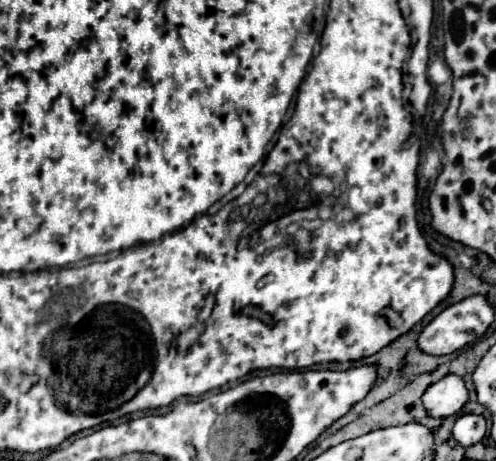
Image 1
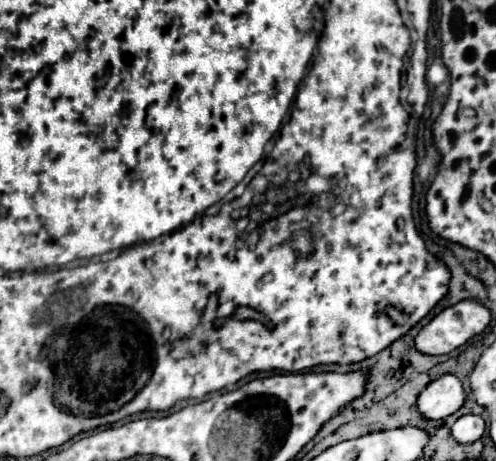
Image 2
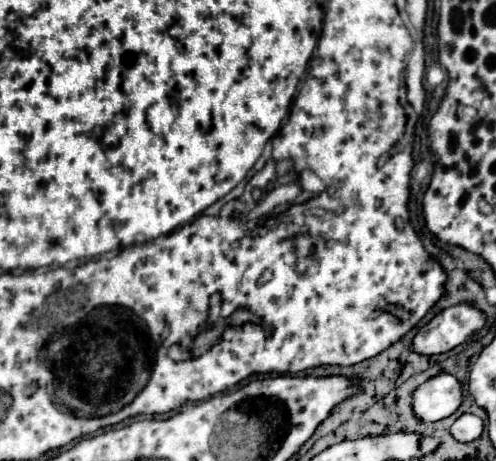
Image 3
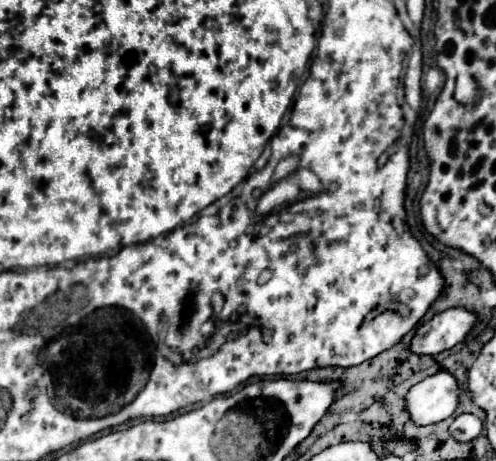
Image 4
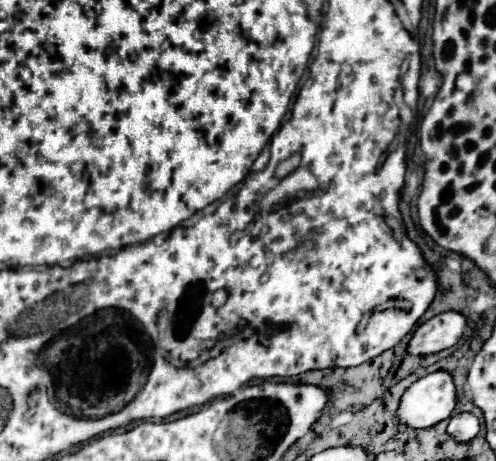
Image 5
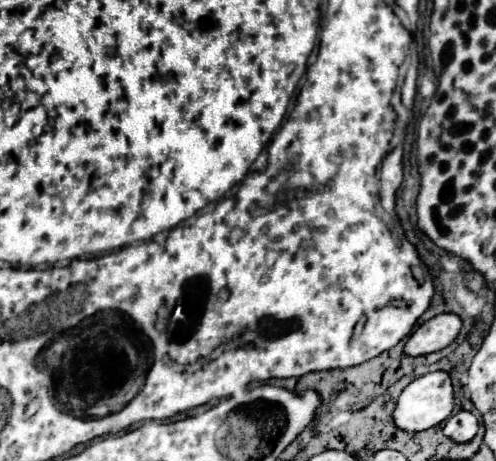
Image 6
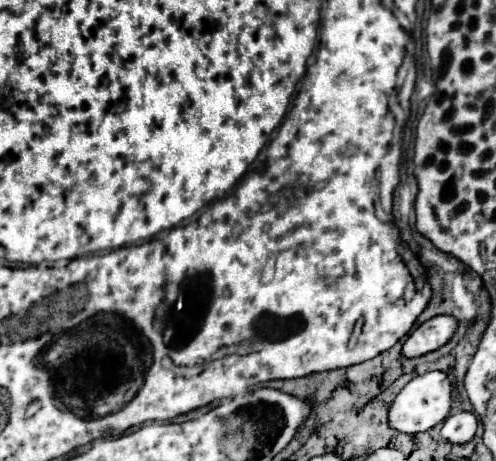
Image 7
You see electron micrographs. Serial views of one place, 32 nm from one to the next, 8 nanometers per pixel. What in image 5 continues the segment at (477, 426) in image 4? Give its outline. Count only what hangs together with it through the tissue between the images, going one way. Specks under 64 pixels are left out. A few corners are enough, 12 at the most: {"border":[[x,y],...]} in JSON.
{"border":[[460,412],[448,422],[448,436],[470,442],[480,422],[470,412]]}

